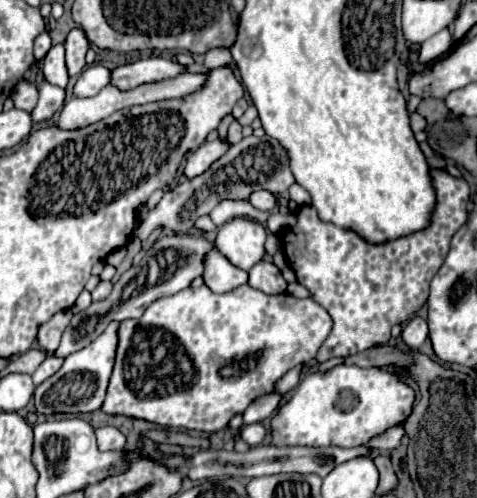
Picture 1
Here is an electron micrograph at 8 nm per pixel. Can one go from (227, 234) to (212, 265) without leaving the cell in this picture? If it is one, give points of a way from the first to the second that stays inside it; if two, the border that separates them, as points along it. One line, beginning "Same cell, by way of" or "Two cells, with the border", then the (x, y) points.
Two cells, with the border (214, 247), (231, 264), (241, 268), (241, 270), (248, 271)

